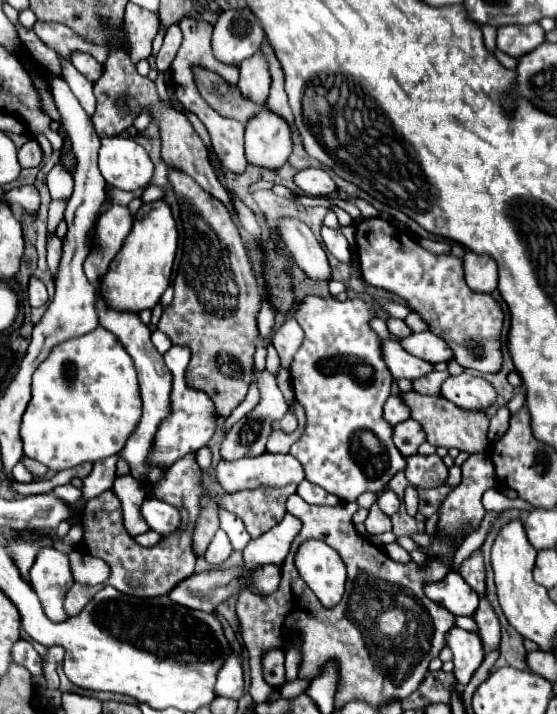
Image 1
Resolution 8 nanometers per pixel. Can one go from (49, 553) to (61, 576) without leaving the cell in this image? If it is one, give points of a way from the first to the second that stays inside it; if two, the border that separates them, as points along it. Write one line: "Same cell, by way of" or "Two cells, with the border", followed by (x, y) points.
Same cell, by way of (55, 566)

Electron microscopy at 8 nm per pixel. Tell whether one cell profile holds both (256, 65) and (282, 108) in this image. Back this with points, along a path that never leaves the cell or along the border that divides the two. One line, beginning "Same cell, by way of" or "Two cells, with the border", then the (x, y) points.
Two cells, with the border (260, 51), (263, 52), (265, 58), (267, 59), (267, 62), (269, 63), (270, 73), (272, 76), (270, 94), (267, 98), (266, 105)

